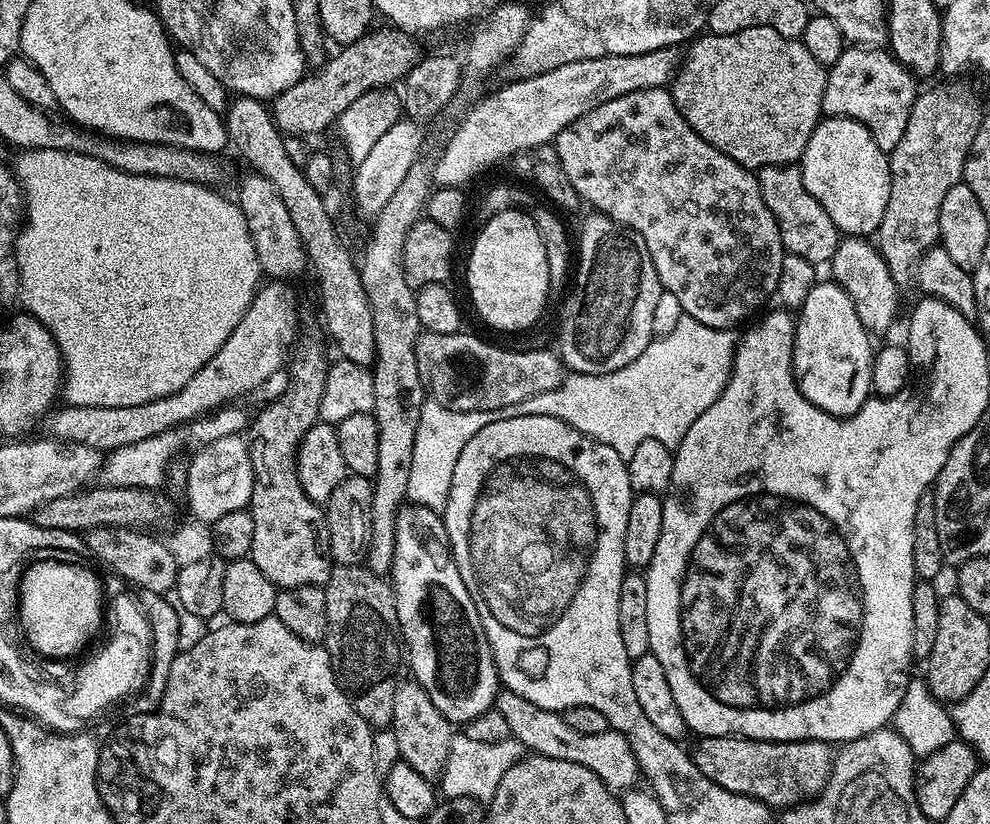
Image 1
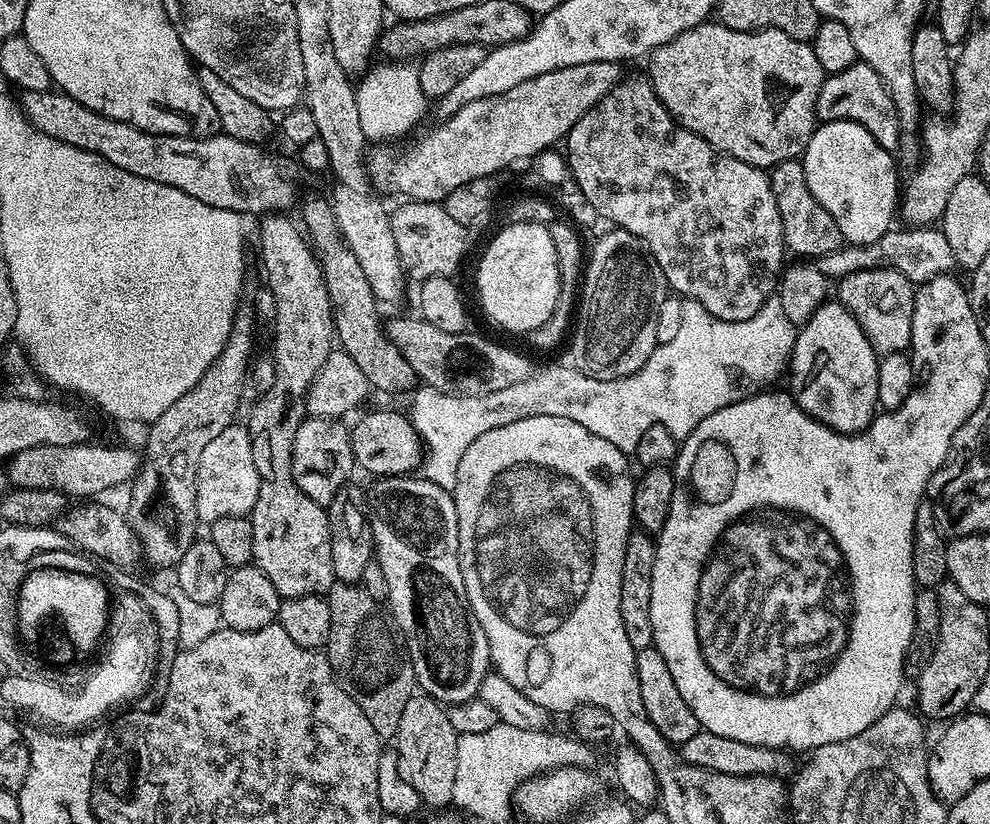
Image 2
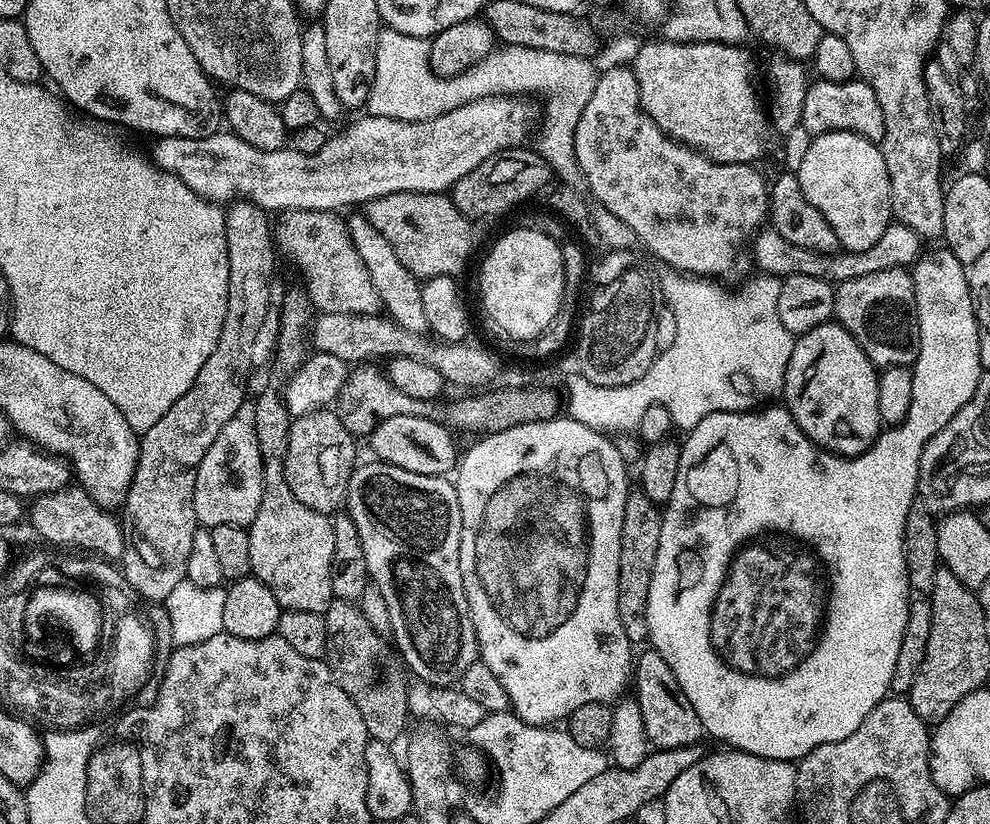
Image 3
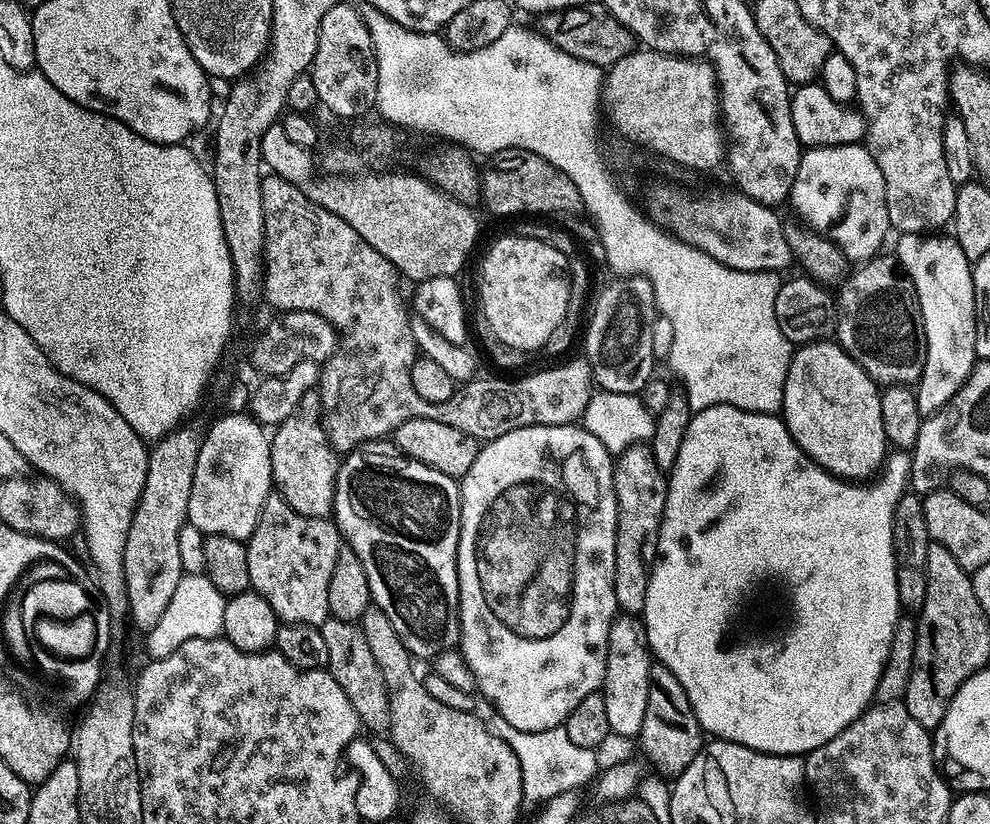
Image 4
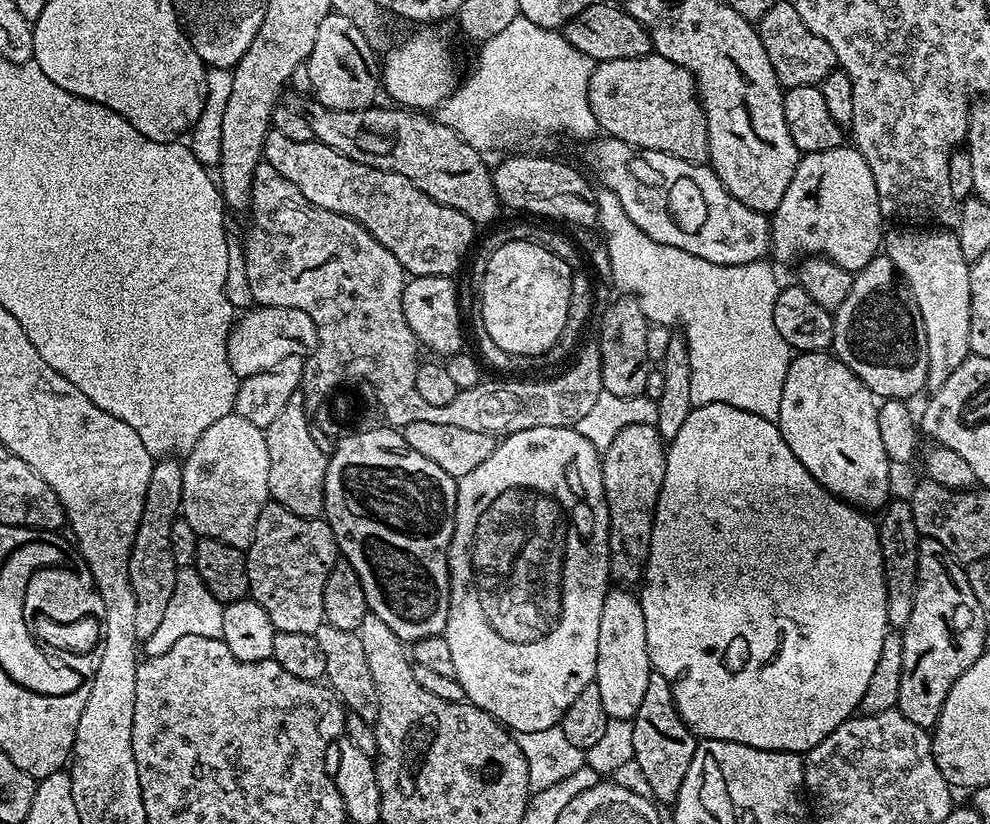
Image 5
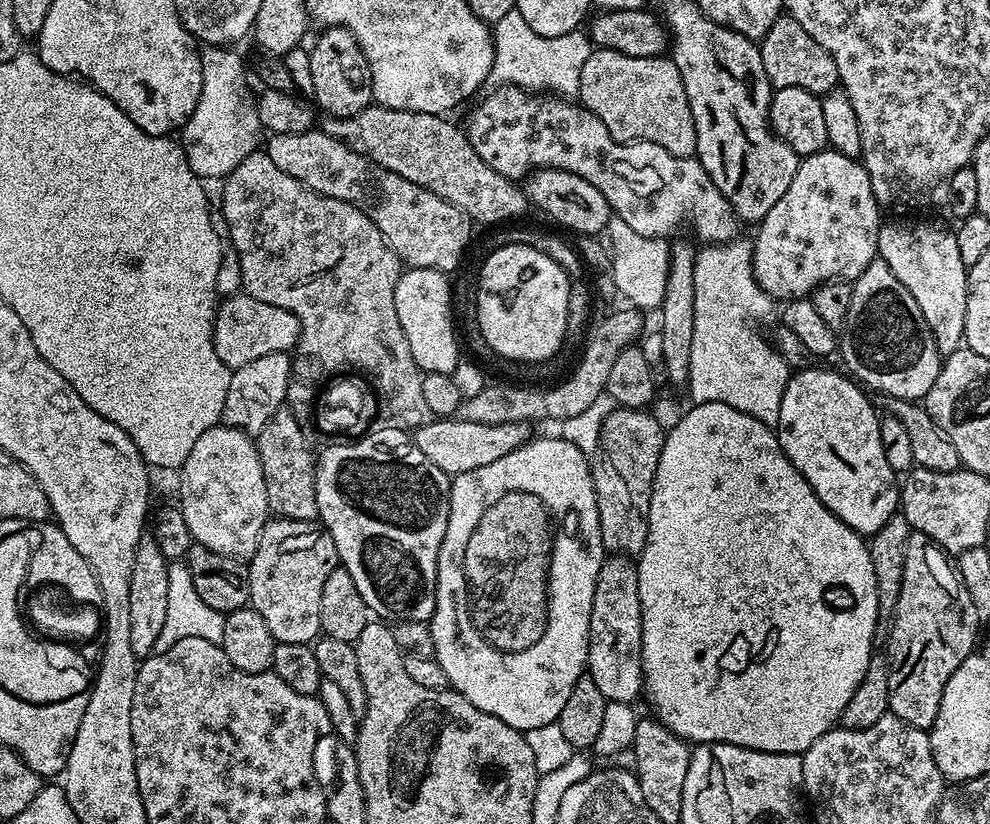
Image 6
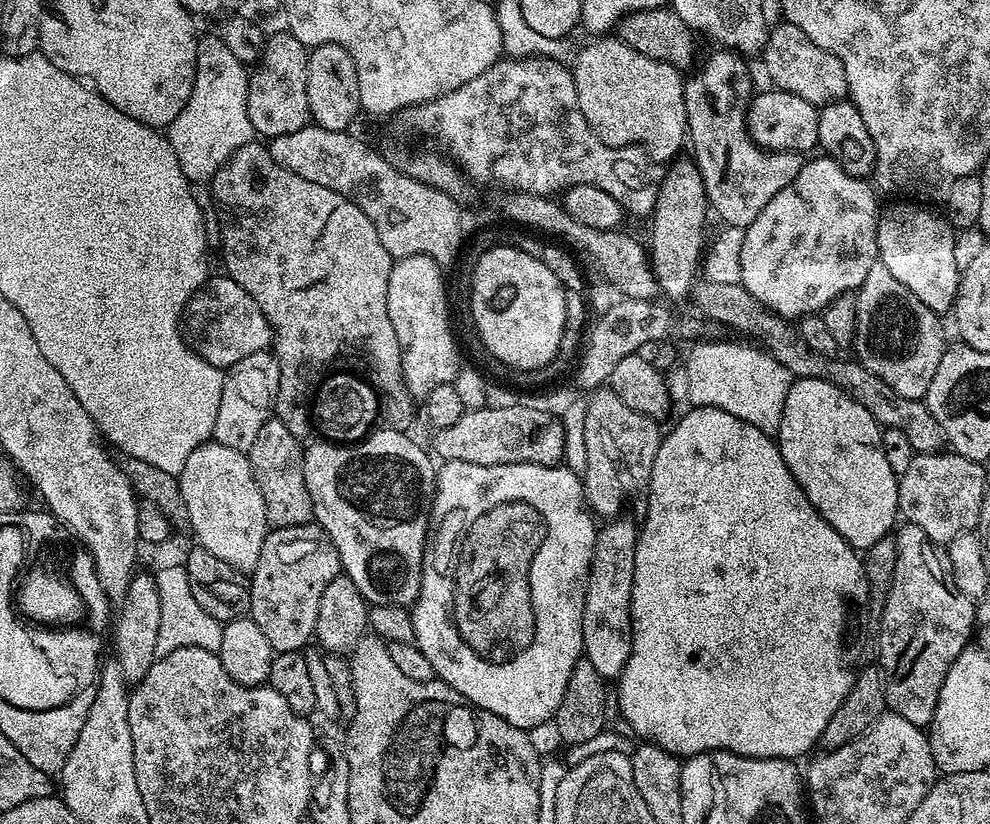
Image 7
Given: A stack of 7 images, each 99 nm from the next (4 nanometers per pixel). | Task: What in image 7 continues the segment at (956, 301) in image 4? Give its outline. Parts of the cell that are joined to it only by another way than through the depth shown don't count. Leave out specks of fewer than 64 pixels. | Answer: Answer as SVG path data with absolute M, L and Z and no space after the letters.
M892 202L888 209L879 213L876 221L876 237L878 238L878 257L879 263L886 266L886 270L890 270L890 274L894 274L894 278L898 278L898 282L902 282L902 286L906 286L906 290L910 290L910 294L918 294L918 298L922 298L922 302L926 302L926 306L937 314L951 313L956 302L956 291L960 285L960 271L957 264L954 263L954 238L956 232L951 224L943 215L935 216L932 212L927 212L924 208L915 208L912 202Z

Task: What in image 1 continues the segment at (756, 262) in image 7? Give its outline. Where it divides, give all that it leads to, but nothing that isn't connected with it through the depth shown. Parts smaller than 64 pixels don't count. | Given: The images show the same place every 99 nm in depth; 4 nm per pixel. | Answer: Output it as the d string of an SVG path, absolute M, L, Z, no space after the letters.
M833 116L821 119L814 134L810 134L810 142L806 142L806 150L798 161L798 167L802 182L806 182L806 190L822 202L822 210L830 214L841 234L848 238L868 238L871 232L872 235L879 233L882 214L886 214L886 202L890 202L892 175L888 158L889 153L882 151L866 125L847 120L845 116Z

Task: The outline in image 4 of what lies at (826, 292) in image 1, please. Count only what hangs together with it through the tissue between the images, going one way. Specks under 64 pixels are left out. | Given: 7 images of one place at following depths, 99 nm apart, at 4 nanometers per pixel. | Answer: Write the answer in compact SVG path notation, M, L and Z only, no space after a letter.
M831 339L815 340L813 344L799 345L793 351L792 361L790 362L790 370L786 374L786 386L784 387L784 406L782 409L782 419L788 426L788 433L794 437L796 444L805 456L812 457L822 468L827 468L833 476L841 478L868 478L860 476L868 476L875 468L879 469L886 459L886 437L884 435L884 427L882 426L882 406L880 405L881 389L866 374L866 370L862 370L862 366L858 366L858 362L854 362L854 358L850 358L850 354L846 354L846 350L841 348L839 344Z

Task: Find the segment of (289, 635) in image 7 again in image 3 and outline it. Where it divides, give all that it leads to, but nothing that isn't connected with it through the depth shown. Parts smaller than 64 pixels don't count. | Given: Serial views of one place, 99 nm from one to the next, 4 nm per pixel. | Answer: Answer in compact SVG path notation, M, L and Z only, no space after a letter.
M268 388L256 400L256 409L250 413L252 429L260 443L260 453L264 459L264 489L262 502L258 506L258 514L254 514L252 523L247 525L250 538L250 566L252 575L260 580L278 598L281 609L310 610L321 614L327 612L333 602L332 569L334 567L334 530L329 517L318 510L310 510L310 506L298 502L294 498L294 490L290 490L290 482L286 482L284 473L284 459L286 446L293 417L288 415L288 408L284 405L283 395L272 388Z

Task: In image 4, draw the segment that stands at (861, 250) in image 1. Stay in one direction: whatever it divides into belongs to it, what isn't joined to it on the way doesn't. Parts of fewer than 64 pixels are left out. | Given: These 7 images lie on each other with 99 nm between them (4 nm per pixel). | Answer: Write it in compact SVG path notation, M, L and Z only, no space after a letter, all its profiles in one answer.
M877 254L870 260L865 260L860 268L851 273L835 293L836 331L835 343L866 370L866 374L878 386L906 384L915 386L920 383L920 375L926 366L926 338L924 323L920 313L920 303L911 280L904 275L895 255Z

